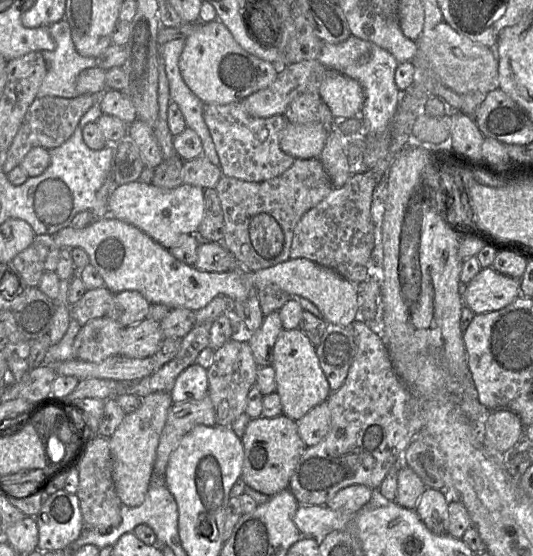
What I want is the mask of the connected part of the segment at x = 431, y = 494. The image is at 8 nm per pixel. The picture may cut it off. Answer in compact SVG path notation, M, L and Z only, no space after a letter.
M427 488L421 495L415 511L424 518L434 532L443 532L449 524L449 512L446 496L440 490Z

